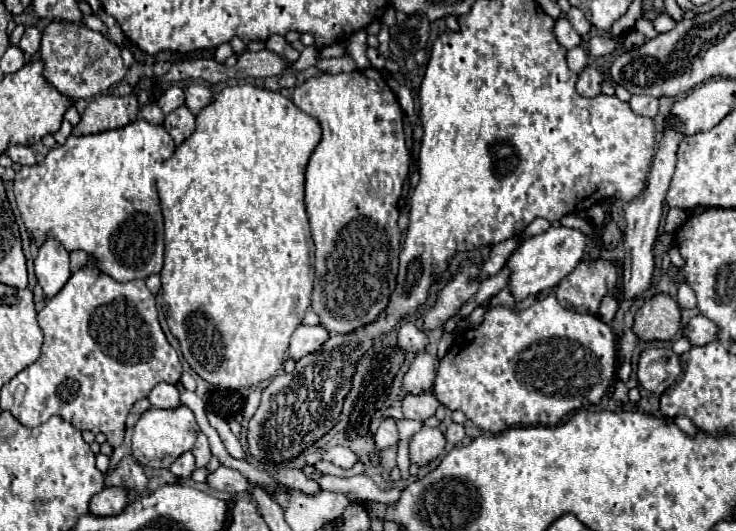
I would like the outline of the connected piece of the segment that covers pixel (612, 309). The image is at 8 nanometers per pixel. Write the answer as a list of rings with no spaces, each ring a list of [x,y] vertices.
[[[606,294],[606,296],[602,298],[602,304],[600,304],[600,310],[598,310],[598,316],[600,316],[602,322],[608,324],[608,322],[614,318],[616,310],[618,310],[618,298],[616,298],[614,294]]]

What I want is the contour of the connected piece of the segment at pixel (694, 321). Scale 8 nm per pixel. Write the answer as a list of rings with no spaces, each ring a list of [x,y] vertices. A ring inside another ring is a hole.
[[[702,314],[690,318],[690,322],[682,330],[682,336],[688,338],[692,346],[704,346],[704,344],[712,342],[716,338],[716,334],[718,334],[718,326]]]

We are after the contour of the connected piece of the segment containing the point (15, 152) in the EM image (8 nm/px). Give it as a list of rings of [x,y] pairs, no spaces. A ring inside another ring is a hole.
[[[12,144],[6,148],[6,154],[12,158],[12,162],[18,162],[20,166],[32,166],[36,162],[34,152],[30,146],[22,146],[22,144]]]

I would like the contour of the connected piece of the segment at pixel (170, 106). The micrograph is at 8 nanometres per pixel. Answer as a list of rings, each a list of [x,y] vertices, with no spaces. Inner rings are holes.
[[[170,86],[170,88],[160,96],[160,100],[158,100],[156,104],[160,106],[160,110],[162,110],[164,114],[170,114],[172,110],[176,110],[178,106],[184,104],[184,90],[182,90],[180,86]]]

